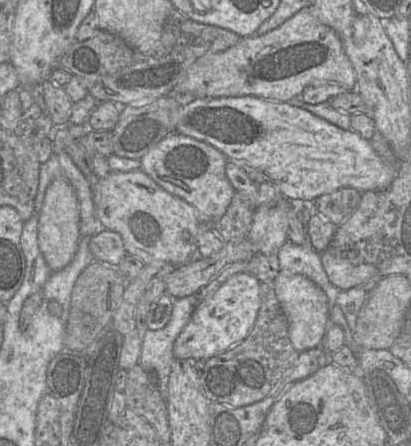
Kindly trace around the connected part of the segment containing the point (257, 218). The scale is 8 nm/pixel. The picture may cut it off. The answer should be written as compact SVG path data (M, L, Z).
M275 206L258 207L246 237L257 247L259 254L278 254L288 240L288 222L285 214Z

